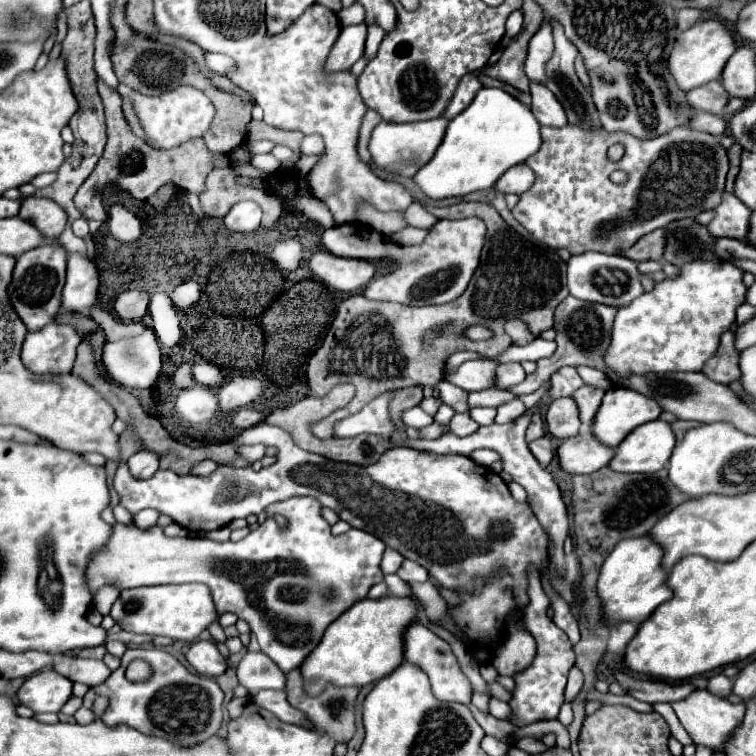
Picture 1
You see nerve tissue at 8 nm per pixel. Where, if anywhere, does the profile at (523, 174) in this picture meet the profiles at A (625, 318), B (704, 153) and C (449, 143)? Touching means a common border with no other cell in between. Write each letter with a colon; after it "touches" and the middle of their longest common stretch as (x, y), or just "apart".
A: apart
B: touches (534, 178)
C: touches (507, 170)

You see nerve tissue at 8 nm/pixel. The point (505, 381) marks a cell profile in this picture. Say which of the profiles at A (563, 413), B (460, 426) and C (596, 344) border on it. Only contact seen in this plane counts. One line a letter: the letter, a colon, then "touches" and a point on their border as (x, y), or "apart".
A: apart
B: apart
C: touches (517, 384)

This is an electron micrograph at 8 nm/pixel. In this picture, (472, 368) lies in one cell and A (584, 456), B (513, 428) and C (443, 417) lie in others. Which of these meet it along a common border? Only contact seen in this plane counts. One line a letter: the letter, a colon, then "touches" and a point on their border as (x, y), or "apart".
A: apart
B: apart
C: apart

